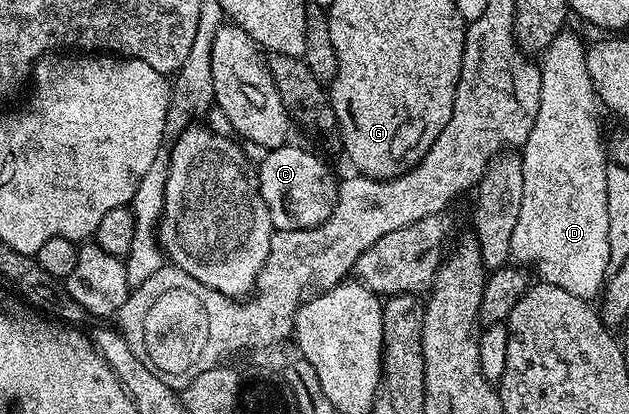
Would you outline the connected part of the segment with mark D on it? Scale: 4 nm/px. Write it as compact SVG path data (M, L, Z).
M562 31L555 35L555 39L551 39L551 43L545 48L545 52L540 54L539 68L541 71L541 94L539 95L539 111L535 115L535 127L531 127L531 135L527 135L524 145L520 146L519 156L521 158L521 166L523 167L523 203L519 203L519 219L515 219L515 231L511 231L511 247L509 248L509 256L518 266L528 267L534 274L538 273L542 282L554 285L555 287L563 287L563 291L571 291L571 295L579 295L586 299L593 299L593 296L602 292L603 286L607 280L607 274L610 272L609 257L608 257L608 201L607 201L607 149L603 144L603 137L601 141L601 129L597 126L597 109L599 110L598 97L596 91L593 90L591 77L587 71L586 42L581 42L575 34L570 31Z

